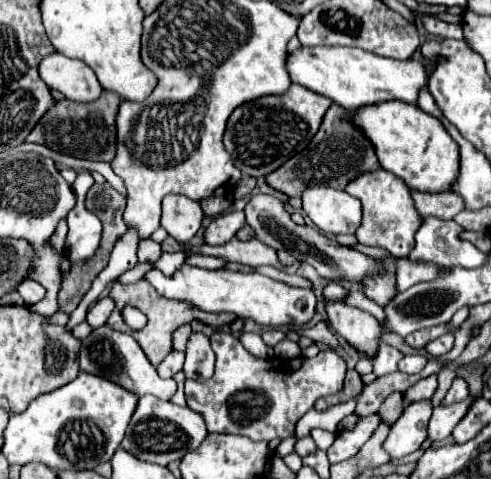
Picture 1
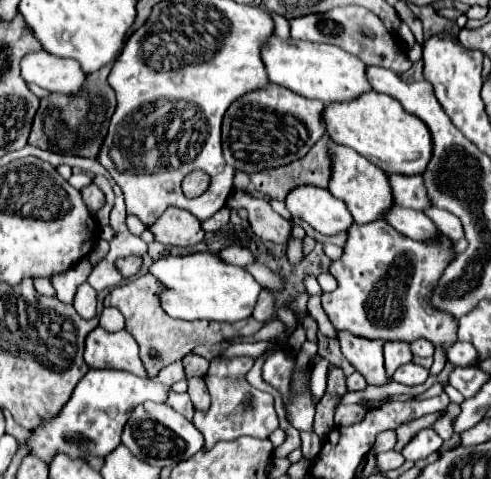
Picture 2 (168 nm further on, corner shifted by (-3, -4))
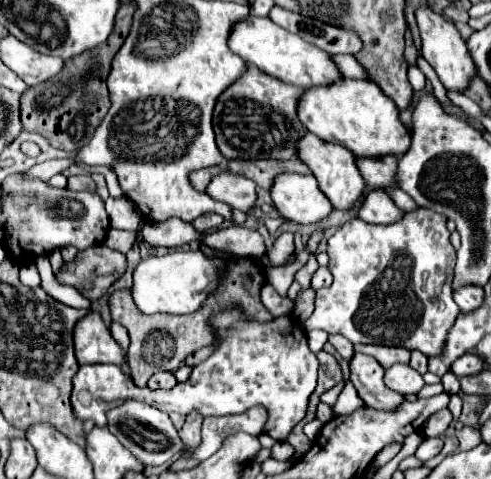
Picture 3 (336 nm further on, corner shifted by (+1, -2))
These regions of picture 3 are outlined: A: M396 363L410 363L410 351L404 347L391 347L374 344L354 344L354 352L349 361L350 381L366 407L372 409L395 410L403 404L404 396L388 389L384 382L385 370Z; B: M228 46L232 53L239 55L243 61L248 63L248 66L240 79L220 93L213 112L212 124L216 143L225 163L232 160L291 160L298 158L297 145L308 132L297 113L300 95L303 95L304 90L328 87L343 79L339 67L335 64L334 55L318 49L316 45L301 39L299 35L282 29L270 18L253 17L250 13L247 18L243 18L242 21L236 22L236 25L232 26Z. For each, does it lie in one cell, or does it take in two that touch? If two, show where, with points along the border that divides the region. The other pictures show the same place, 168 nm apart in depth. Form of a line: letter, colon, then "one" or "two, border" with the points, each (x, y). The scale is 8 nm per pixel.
A: two, border (354, 352), (358, 351), (372, 356), (384, 370)
B: two, border (248, 66), (254, 65), (271, 76), (283, 82), (294, 84), (303, 90)

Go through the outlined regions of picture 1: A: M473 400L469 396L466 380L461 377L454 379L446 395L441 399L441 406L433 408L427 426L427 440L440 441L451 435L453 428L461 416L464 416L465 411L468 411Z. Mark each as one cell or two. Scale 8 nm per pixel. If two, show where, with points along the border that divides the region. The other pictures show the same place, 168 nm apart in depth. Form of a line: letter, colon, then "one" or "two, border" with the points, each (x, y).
A: two, border (469, 397), (454, 404), (441, 406)

